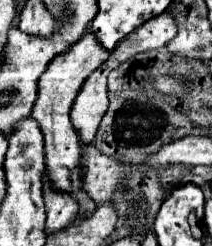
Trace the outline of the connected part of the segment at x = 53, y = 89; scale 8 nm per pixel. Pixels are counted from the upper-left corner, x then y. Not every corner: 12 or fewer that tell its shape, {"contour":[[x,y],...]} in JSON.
{"contour":[[87,31],[39,79],[31,117],[45,135],[51,187],[79,203],[83,149],[69,121],[85,79],[107,61]]}

